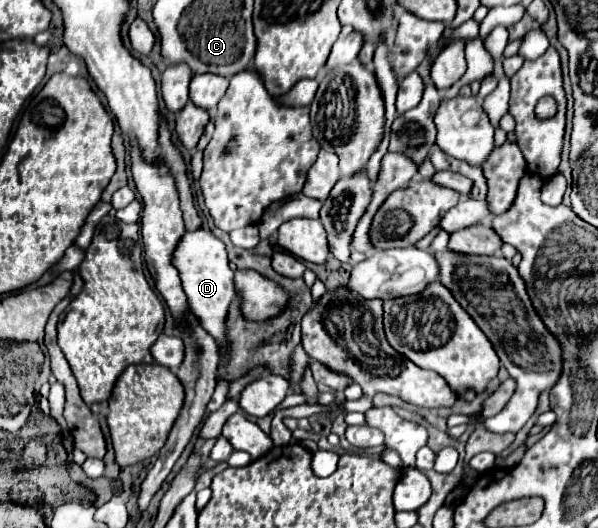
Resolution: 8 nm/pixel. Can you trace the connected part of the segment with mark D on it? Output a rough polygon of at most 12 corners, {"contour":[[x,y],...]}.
{"contour":[[185,231],[173,265],[201,327],[225,343],[235,299],[221,239]]}

